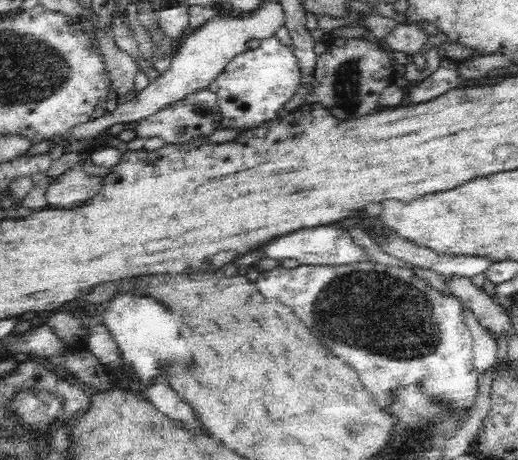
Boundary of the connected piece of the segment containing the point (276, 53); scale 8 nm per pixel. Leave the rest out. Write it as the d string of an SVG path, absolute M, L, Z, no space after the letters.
M276 35L263 38L254 49L234 55L224 70L206 85L206 90L216 96L216 117L212 119L212 129L232 129L242 135L276 119L298 91L300 75L291 47Z

